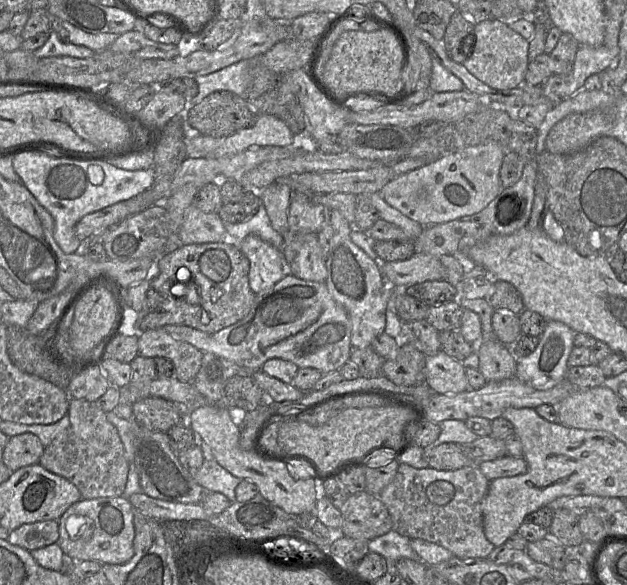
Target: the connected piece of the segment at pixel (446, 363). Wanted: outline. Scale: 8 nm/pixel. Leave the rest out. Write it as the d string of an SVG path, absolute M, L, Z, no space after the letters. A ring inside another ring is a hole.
M442 351L426 356L425 383L436 393L444 395L469 389L462 363Z

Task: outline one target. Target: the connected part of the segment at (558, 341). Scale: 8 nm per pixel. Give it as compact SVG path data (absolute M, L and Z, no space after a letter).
M547 321L545 330L539 337L536 349L529 355L516 358L515 378L538 390L549 389L565 379L568 358L574 347L575 332L558 321Z

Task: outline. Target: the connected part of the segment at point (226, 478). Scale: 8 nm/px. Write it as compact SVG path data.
M204 460L192 477L208 491L223 494L231 503L236 501L235 489L241 479L229 473L216 460Z

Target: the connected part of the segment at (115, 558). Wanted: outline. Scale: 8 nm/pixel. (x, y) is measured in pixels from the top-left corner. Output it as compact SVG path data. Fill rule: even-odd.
M126 497L82 498L58 520L58 544L75 561L94 560L101 564L124 564L134 554L134 508Z

